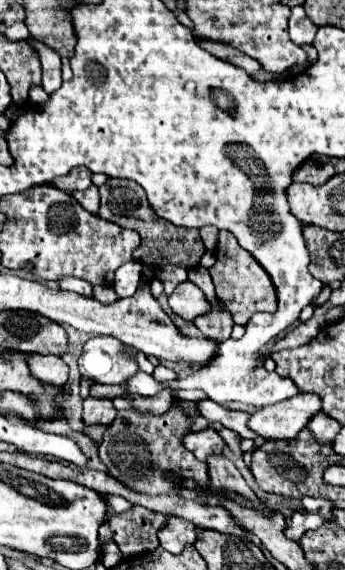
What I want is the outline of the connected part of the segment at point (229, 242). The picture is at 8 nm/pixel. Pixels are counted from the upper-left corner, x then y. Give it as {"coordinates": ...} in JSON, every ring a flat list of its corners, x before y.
{"coordinates":[[220,231,218,247,214,253,216,253,216,263,214,267,210,267,210,275,216,287,216,295,222,301,226,301,234,323,246,325,248,319,258,311,268,311,268,313,276,311,278,297,276,297,276,287,272,285,272,279,268,277,264,267,252,257,252,253,240,247,240,243,236,241,236,237,232,237,232,233]]}

